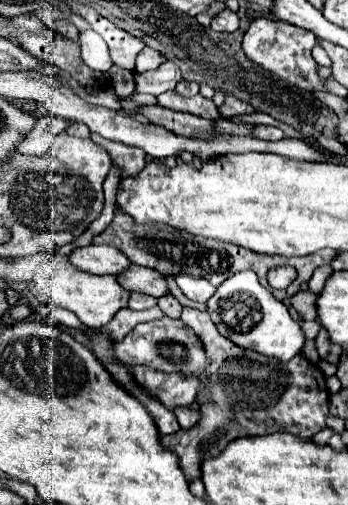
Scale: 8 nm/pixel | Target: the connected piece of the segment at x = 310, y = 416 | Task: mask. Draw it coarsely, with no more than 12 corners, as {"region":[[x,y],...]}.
{"region":[[208,312],[180,320],[208,352],[214,402],[160,444],[188,482],[236,438],[312,438],[330,414],[326,376],[302,354],[240,350]]}

